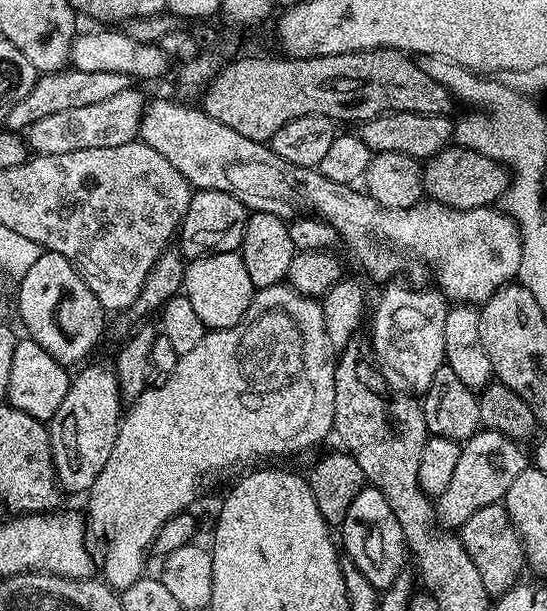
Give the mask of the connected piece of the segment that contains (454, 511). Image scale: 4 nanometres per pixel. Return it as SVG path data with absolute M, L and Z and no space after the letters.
M479 429L466 439L461 447L459 464L452 475L451 483L442 495L436 498L438 517L447 527L460 528L470 521L480 508L501 503L506 497L512 480L528 469L528 450L506 435L503 430Z

